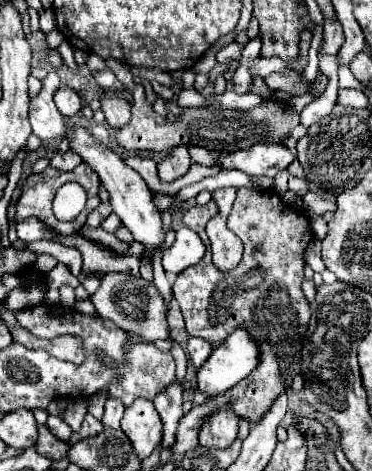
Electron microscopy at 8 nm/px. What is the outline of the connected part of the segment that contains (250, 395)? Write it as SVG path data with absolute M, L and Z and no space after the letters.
M240 188L226 226L244 244L242 262L230 272L220 272L212 264L208 248L198 264L178 274L172 294L182 308L186 332L190 336L200 336L218 346L236 326L244 326L262 350L260 364L246 380L238 382L226 394L220 394L202 406L194 406L180 420L176 444L170 450L172 454L186 454L198 446L202 420L222 408L222 404L230 404L240 418L256 424L268 412L272 402L286 392L286 388L292 388L294 378L300 374L300 350L310 320L310 306L300 288L304 280L304 250L314 238L310 222L306 216L294 214L290 206L278 198L276 190Z

